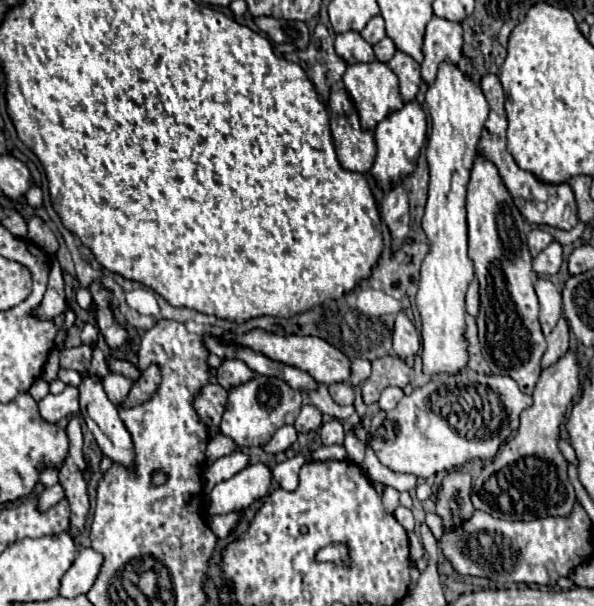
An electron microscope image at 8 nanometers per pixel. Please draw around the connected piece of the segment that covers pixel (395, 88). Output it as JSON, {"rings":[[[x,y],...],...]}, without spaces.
{"rings":[[[381,61],[351,63],[351,65],[347,65],[347,71],[343,75],[343,83],[355,103],[361,127],[367,131],[373,131],[375,125],[379,121],[383,121],[391,111],[397,111],[399,107],[403,107],[403,99],[399,93],[399,79],[387,63],[381,63]]]}

